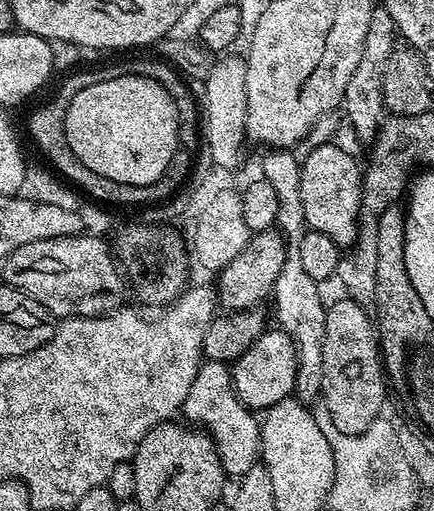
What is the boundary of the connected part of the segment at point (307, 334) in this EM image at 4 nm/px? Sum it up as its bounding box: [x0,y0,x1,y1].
[260,149,326,405]

